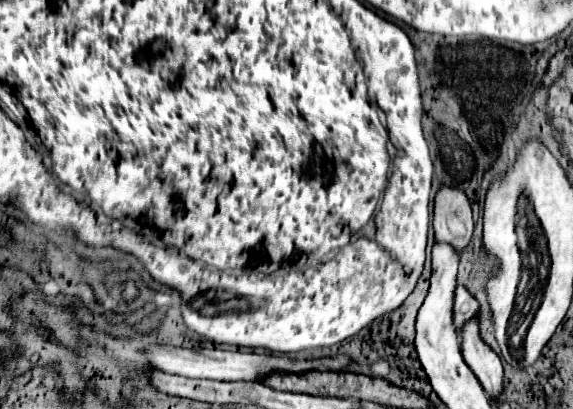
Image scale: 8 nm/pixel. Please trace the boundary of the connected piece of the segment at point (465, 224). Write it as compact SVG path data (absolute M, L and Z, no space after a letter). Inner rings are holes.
M442 187L434 203L432 227L436 233L436 243L452 245L458 255L468 249L474 233L474 219L468 197L450 187Z

